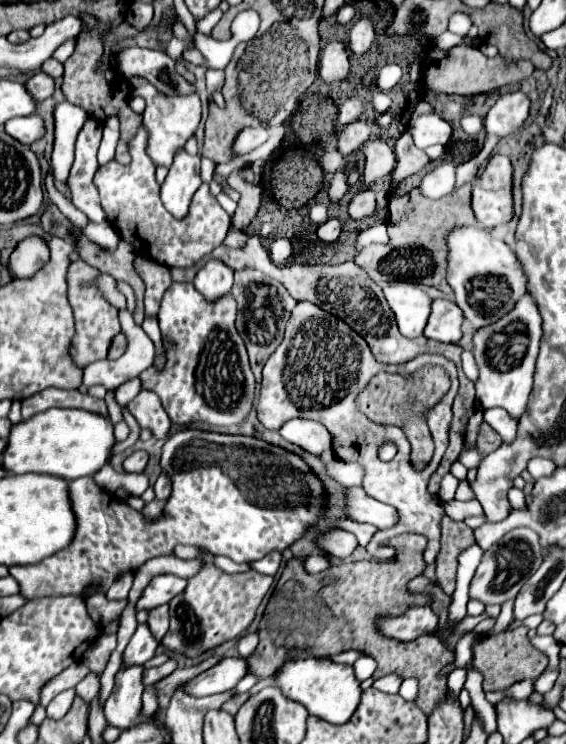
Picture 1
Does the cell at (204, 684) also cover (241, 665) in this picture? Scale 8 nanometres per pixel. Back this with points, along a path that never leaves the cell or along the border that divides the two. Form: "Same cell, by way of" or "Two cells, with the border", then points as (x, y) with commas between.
Same cell, by way of (222, 681)

